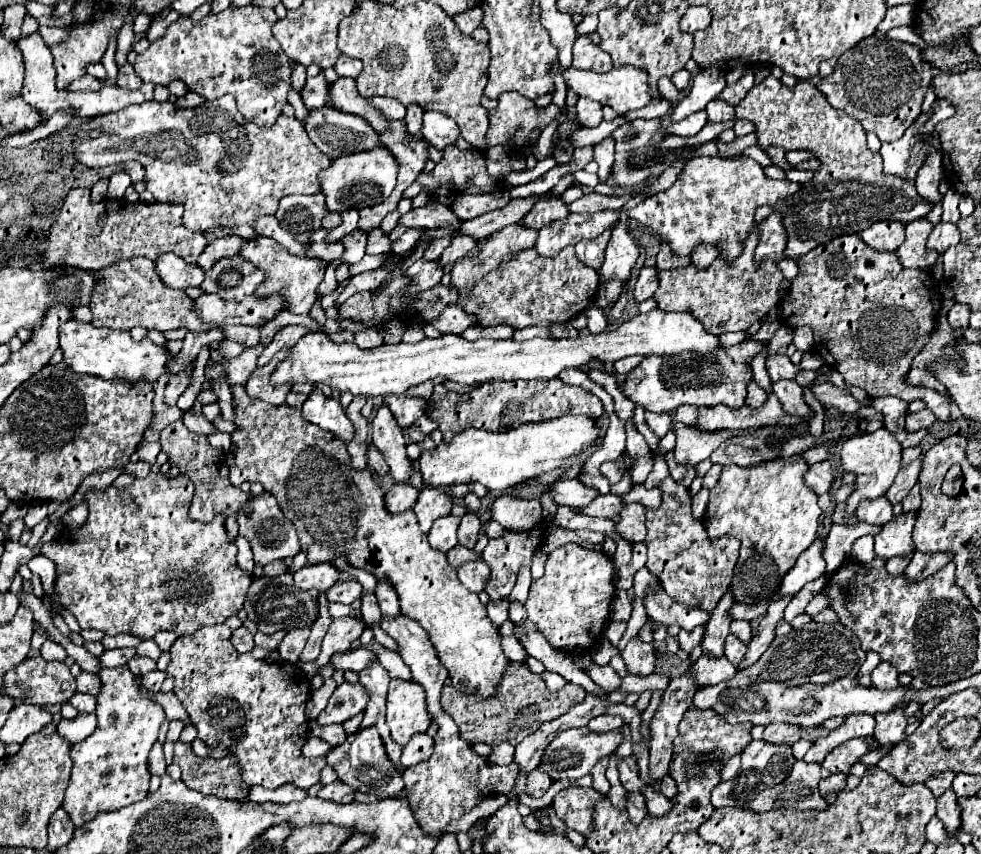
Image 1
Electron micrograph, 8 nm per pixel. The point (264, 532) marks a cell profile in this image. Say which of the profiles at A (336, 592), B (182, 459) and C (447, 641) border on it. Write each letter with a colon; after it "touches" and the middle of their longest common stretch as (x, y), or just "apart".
A: apart
B: touches (245, 503)
C: touches (286, 517)

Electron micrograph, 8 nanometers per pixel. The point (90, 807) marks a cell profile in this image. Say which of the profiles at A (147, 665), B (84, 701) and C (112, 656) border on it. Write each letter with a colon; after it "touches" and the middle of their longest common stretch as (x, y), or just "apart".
A: touches (131, 671)
B: touches (96, 704)
C: touches (115, 666)

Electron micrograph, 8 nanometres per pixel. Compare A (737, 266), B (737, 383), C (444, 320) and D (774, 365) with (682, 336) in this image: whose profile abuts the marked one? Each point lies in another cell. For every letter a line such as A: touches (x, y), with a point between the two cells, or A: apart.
A: touches (690, 317)
B: touches (681, 352)
C: touches (452, 333)
D: apart

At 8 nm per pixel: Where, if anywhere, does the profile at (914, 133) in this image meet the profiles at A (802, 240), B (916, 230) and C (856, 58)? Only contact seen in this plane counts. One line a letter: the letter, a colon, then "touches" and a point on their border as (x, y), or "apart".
A: touches (892, 174)
B: apart
C: touches (904, 132)

